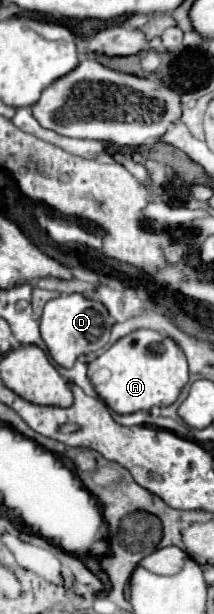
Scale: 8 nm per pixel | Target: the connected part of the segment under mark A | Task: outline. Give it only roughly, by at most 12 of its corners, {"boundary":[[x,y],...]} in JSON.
{"boundary":[[138,329],[88,365],[114,413],[172,405],[188,363],[170,337]]}

